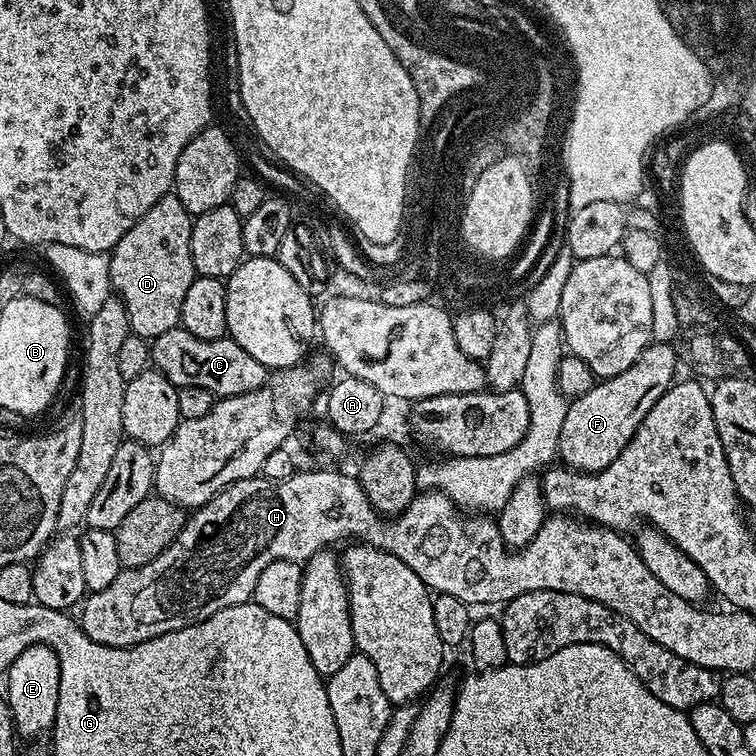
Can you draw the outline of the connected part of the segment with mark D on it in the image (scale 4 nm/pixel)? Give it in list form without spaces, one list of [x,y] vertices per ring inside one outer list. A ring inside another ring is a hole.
[[[175,194],[163,196],[112,248],[108,258],[112,291],[126,306],[132,332],[137,336],[155,338],[180,324],[186,290],[197,277],[190,254],[193,219]]]

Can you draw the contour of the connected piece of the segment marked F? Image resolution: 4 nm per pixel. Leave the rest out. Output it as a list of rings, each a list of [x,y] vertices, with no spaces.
[[[649,343],[644,353],[634,362],[634,366],[630,366],[622,374],[593,383],[586,394],[575,397],[566,410],[566,422],[562,422],[559,459],[577,472],[601,472],[606,466],[610,466],[610,462],[614,462],[614,458],[618,458],[618,454],[626,450],[630,438],[634,436],[642,418],[646,418],[654,402],[658,402],[658,398],[662,398],[662,394],[666,394],[666,390],[677,379],[676,360],[678,364],[678,352],[671,343]]]

